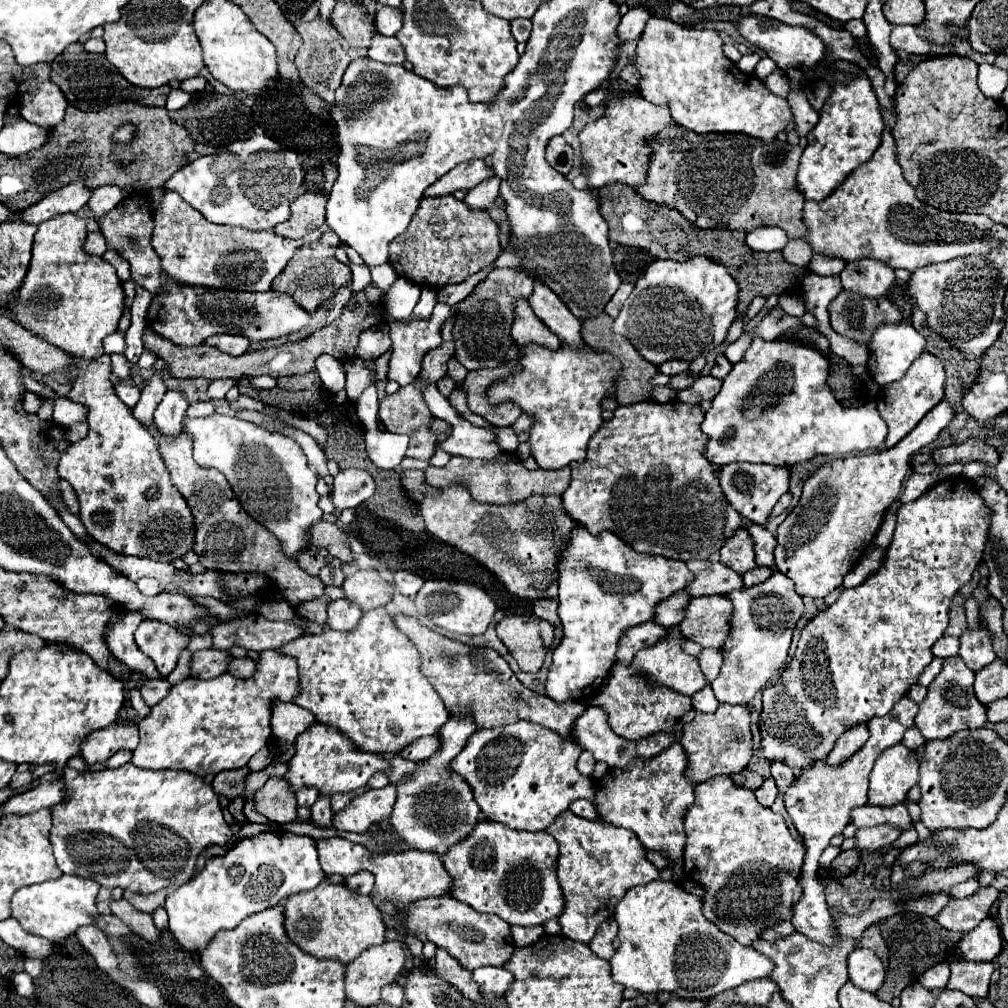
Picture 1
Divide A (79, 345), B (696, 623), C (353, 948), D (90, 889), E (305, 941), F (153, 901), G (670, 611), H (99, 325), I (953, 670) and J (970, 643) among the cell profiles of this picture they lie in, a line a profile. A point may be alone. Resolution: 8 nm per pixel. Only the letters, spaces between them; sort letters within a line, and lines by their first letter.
A H
B
C E
D
F
G
I
J

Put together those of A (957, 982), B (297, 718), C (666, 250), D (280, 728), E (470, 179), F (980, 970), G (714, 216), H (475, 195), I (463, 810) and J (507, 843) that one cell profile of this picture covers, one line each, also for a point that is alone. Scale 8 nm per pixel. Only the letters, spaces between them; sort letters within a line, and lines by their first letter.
A F
B D
C
E
G
H
I
J

